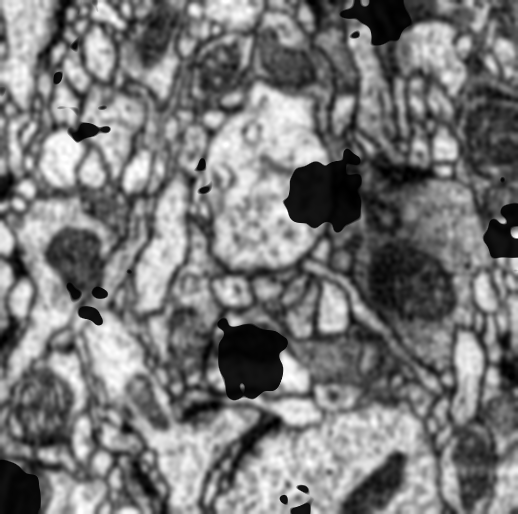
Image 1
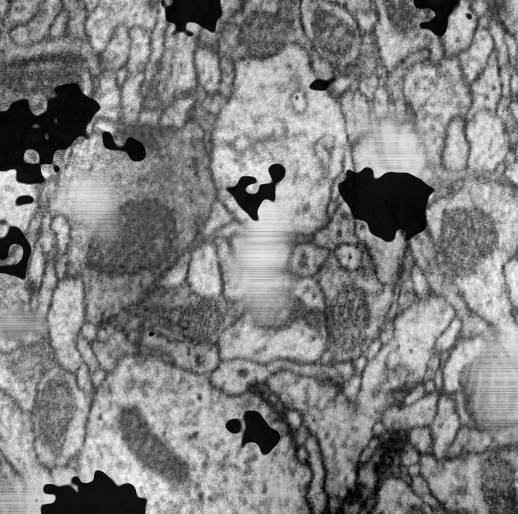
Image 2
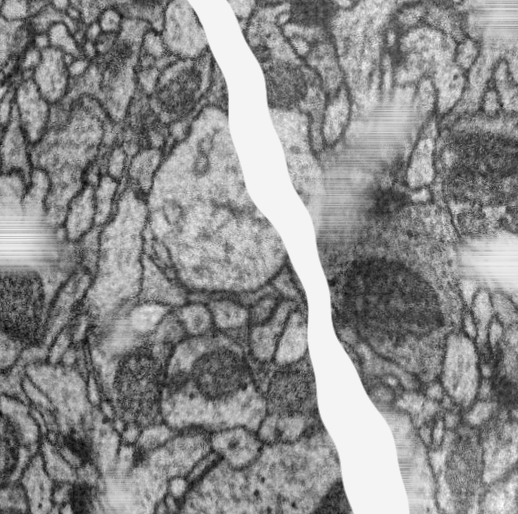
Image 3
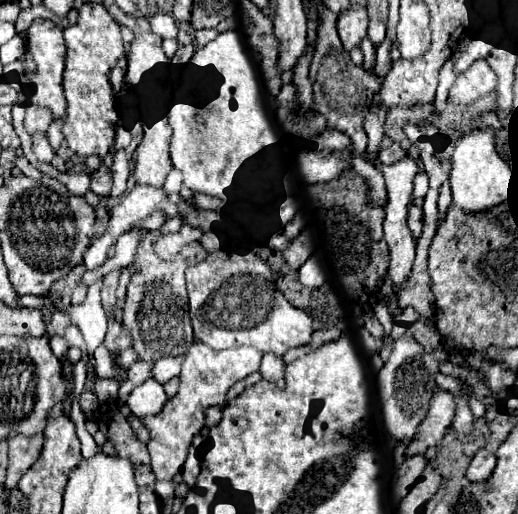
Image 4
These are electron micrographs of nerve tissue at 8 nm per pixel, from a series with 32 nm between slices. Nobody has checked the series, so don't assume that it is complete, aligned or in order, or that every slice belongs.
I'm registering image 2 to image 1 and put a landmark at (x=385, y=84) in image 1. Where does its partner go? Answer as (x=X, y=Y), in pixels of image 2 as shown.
(x=168, y=43)

